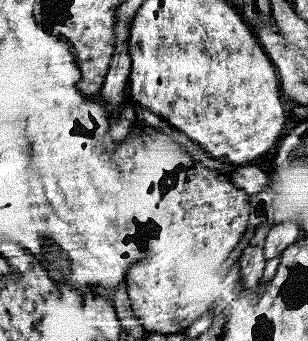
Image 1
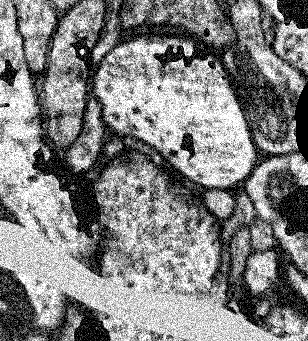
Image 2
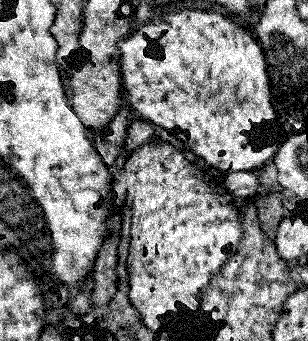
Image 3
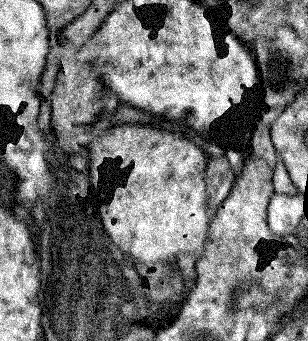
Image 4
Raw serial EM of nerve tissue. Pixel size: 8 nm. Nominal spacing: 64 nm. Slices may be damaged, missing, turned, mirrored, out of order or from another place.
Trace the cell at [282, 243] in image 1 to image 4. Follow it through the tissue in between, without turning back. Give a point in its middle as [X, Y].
[285, 210]

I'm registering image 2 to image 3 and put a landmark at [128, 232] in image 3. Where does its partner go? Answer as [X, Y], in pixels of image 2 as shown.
[98, 243]

